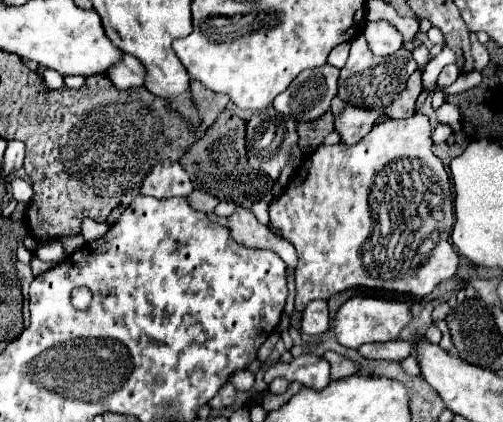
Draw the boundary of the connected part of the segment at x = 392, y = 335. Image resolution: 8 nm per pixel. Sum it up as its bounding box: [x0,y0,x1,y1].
[334,296,412,348]

